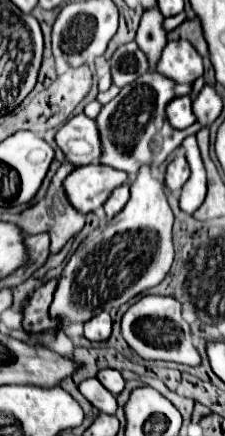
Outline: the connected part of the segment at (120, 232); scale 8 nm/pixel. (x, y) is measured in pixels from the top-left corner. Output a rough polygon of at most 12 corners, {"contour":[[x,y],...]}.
{"contour":[[151,165],[71,255],[51,317],[85,323],[159,285],[173,213]]}

